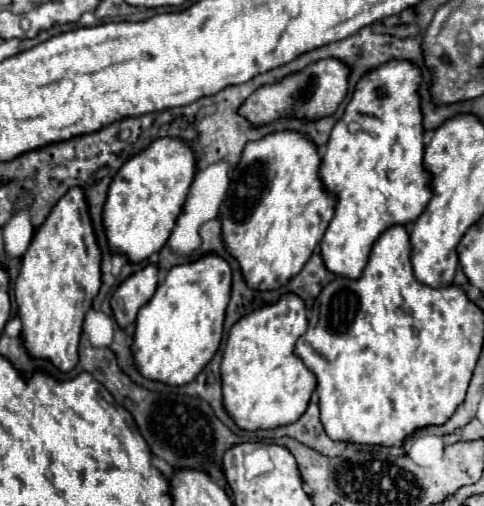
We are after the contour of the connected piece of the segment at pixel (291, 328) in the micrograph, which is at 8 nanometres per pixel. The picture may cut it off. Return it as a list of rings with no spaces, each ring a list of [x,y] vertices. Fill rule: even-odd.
[[[286,294],[276,304],[254,310],[232,326],[220,374],[224,410],[238,428],[248,432],[270,430],[296,422],[306,412],[316,378],[294,354],[294,344],[306,332],[306,326],[306,306],[294,294]]]

